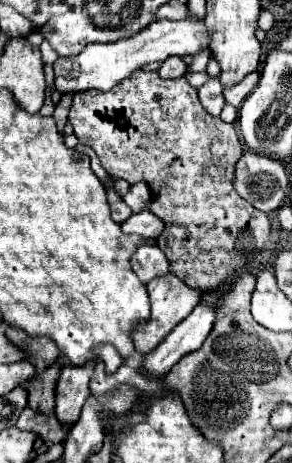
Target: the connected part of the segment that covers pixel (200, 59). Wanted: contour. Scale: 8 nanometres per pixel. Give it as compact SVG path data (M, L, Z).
M209 47L201 49L201 53L193 55L193 63L191 63L191 65L187 65L187 71L205 71L209 57L211 57L211 51L209 51Z

